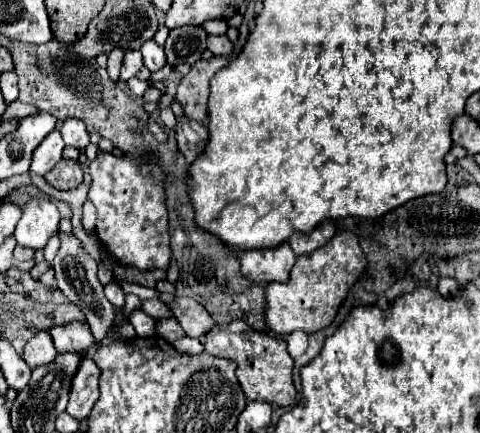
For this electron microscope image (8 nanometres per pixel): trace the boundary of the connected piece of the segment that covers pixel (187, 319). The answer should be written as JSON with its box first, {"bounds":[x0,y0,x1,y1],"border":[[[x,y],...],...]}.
{"bounds":[167,297,215,337],"border":[[[175,297],[167,303],[167,307],[189,337],[199,337],[215,325],[207,309],[189,297]]]}

